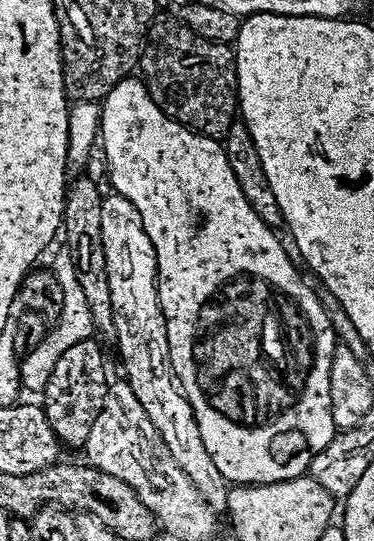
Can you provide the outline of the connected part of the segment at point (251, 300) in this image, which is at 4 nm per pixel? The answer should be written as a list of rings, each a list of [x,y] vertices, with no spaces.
[[[128,78],[117,82],[117,86],[109,90],[109,94],[101,101],[99,130],[103,156],[107,159],[107,176],[115,187],[112,189],[118,195],[129,198],[133,206],[137,206],[137,214],[141,214],[145,234],[149,234],[149,242],[153,242],[159,301],[163,316],[167,319],[171,370],[183,395],[191,404],[195,421],[201,430],[201,442],[205,442],[205,450],[209,450],[213,466],[217,466],[223,477],[235,486],[276,484],[304,475],[311,467],[311,459],[321,450],[325,450],[325,446],[329,446],[329,442],[337,435],[329,402],[329,366],[333,366],[337,337],[320,295],[317,292],[315,294],[303,281],[302,274],[295,269],[296,261],[283,249],[281,242],[277,242],[273,230],[269,230],[269,226],[265,226],[265,222],[261,222],[261,218],[253,214],[253,206],[245,202],[245,194],[241,194],[241,186],[237,186],[237,178],[233,178],[233,170],[229,166],[229,158],[225,158],[222,143],[208,136],[198,136],[185,125],[166,116],[151,101],[147,85],[142,79]]]

